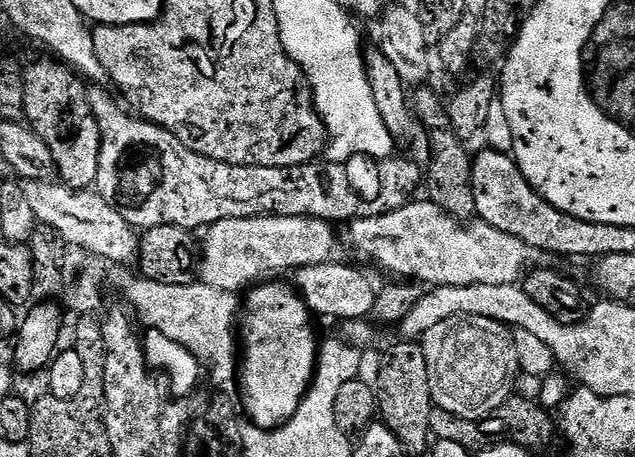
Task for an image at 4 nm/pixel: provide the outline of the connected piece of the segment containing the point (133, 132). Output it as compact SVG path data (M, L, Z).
M92 92L89 98L101 137L101 159L97 163L94 188L105 199L105 203L109 203L109 207L113 207L139 231L170 225L188 231L203 231L225 219L249 217L316 217L328 223L350 223L366 217L380 217L383 213L400 209L416 196L415 188L418 185L420 188L425 177L422 168L419 170L413 162L406 161L400 155L368 157L366 153L356 153L345 161L323 159L318 163L284 169L234 165L228 161L197 155L197 151L189 151L189 147L185 147L185 143L181 143L181 139L174 137L168 129L132 115L107 93Z

